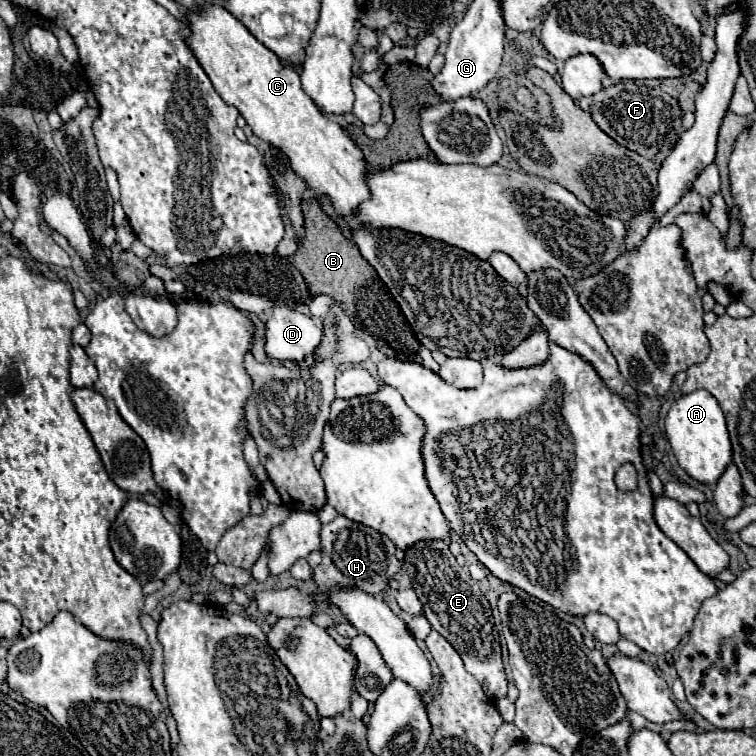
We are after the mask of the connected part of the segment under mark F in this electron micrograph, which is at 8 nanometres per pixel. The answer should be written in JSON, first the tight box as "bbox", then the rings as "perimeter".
{"bbox":[579,80,683,160],"perimeter":[[[635,80],[619,82],[615,86],[603,88],[601,92],[589,98],[581,98],[579,106],[587,110],[593,116],[593,120],[599,124],[599,128],[605,134],[609,134],[615,142],[619,142],[621,146],[633,152],[639,152],[649,160],[653,160],[661,150],[669,152],[683,134],[681,126],[683,112],[679,108],[679,102],[667,92],[659,88],[639,86]]]}

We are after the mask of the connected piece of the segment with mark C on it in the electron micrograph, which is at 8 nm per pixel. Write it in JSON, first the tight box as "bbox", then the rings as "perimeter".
{"bbox":[187,4,371,218],"perimeter":[[[205,4],[201,8],[201,12],[187,12],[189,18],[189,28],[191,28],[191,36],[187,38],[191,50],[195,52],[199,64],[203,66],[203,70],[207,72],[207,76],[211,78],[215,90],[221,94],[221,98],[235,106],[239,110],[239,114],[247,120],[247,124],[253,128],[253,132],[273,144],[275,148],[279,148],[281,152],[287,154],[291,168],[295,170],[297,176],[301,176],[305,180],[305,184],[317,192],[317,196],[321,198],[329,198],[333,212],[339,218],[347,218],[351,214],[355,214],[355,210],[367,200],[371,198],[371,190],[367,186],[367,164],[363,160],[363,152],[359,150],[359,146],[343,132],[343,128],[337,122],[327,120],[321,110],[315,106],[315,102],[303,92],[301,82],[299,82],[299,74],[295,68],[285,66],[269,48],[265,48],[233,14],[229,14],[225,8],[221,6],[209,6]]]}

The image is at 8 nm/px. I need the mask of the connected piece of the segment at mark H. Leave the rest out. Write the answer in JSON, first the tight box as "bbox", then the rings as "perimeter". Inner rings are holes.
{"bbox":[313,516,401,594],"perimeter":[[[337,516],[321,528],[321,564],[313,568],[313,582],[323,590],[359,588],[369,590],[369,594],[381,594],[389,586],[389,580],[401,570],[395,550],[395,544],[385,534]]]}

